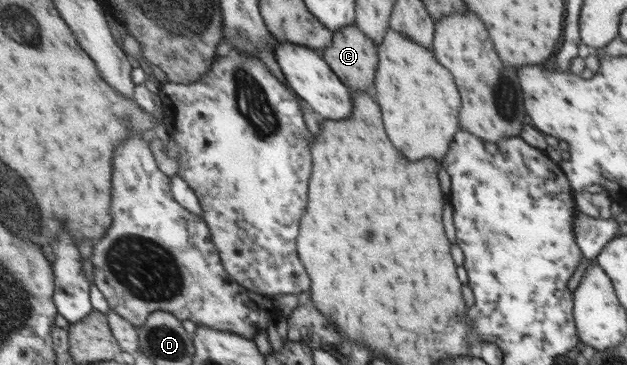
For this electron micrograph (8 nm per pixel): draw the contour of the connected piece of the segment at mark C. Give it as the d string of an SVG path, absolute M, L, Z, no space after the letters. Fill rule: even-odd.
M354 25L343 26L334 33L331 44L319 52L324 63L350 91L366 92L377 67L372 39Z

